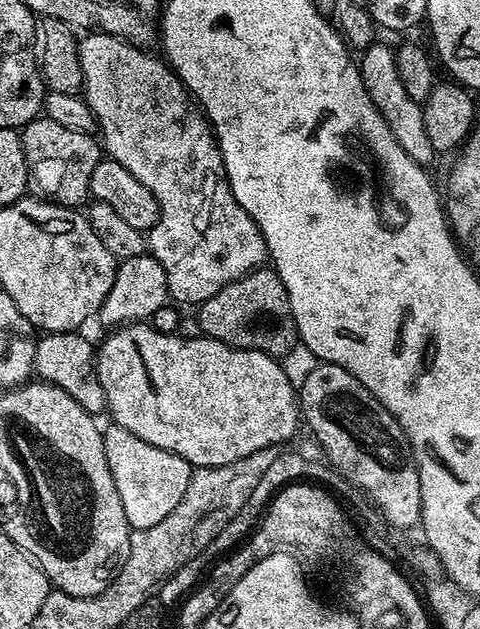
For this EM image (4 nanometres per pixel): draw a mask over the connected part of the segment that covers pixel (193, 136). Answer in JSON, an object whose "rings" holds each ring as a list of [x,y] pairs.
{"rings":[[[89,32],[84,37],[77,44],[77,55],[79,56],[79,64],[81,65],[83,97],[85,103],[91,108],[93,115],[97,117],[97,130],[99,131],[100,141],[103,143],[108,157],[112,161],[123,164],[123,168],[127,168],[127,172],[131,172],[131,176],[135,176],[135,180],[139,180],[139,184],[143,184],[153,193],[161,209],[159,220],[147,232],[148,253],[152,254],[155,260],[159,260],[159,264],[163,264],[163,272],[167,272],[169,298],[174,303],[203,303],[211,296],[215,296],[215,292],[227,288],[227,284],[239,280],[245,274],[250,274],[266,261],[267,251],[263,236],[259,232],[255,220],[251,220],[251,216],[239,204],[239,200],[235,200],[229,183],[225,181],[225,165],[221,159],[221,150],[217,146],[217,139],[213,133],[213,127],[210,126],[209,120],[205,117],[204,113],[195,105],[194,99],[191,97],[189,91],[185,89],[185,86],[182,84],[181,79],[177,77],[176,73],[158,55],[157,59],[155,55],[148,54],[150,52],[148,49],[135,46],[132,42],[126,42],[124,38],[120,38],[115,34]]]}

